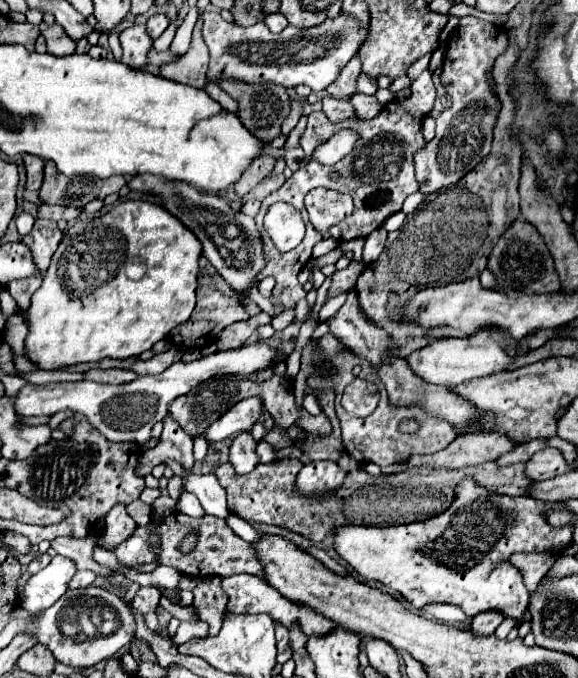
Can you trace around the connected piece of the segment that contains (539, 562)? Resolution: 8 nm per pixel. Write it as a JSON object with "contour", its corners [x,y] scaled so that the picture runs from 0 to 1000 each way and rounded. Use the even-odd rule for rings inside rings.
{"contour":[[[901,816],[901,819],[888,819],[884,830],[905,842],[908,863],[922,875],[960,824],[964,824],[964,819],[950,822],[950,819],[929,819],[929,816]]]}

